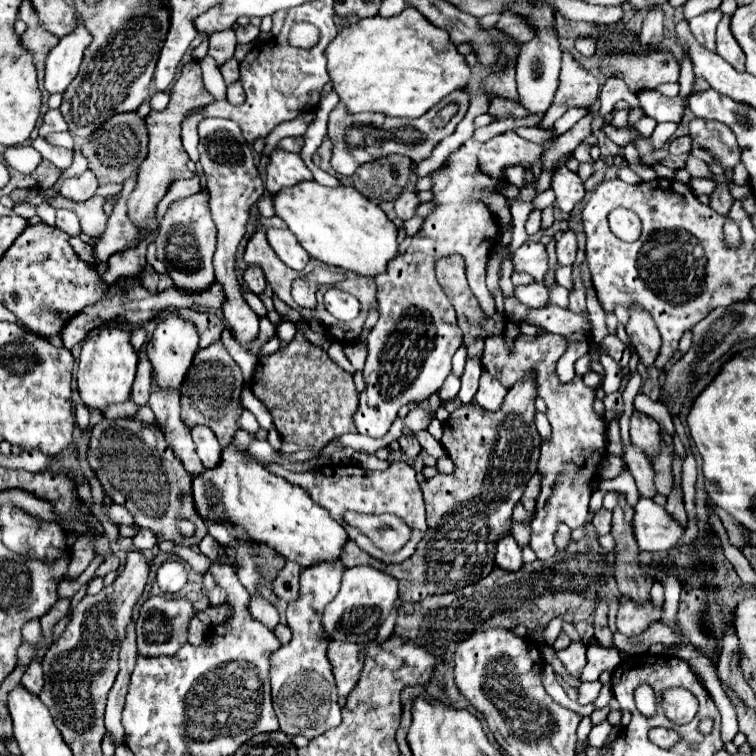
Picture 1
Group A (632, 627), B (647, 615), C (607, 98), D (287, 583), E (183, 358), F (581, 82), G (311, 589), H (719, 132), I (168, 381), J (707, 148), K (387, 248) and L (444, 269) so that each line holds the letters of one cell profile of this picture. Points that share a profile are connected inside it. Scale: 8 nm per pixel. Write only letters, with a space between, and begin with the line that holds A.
A B
C
D
E I
F
G
H J
K
L

